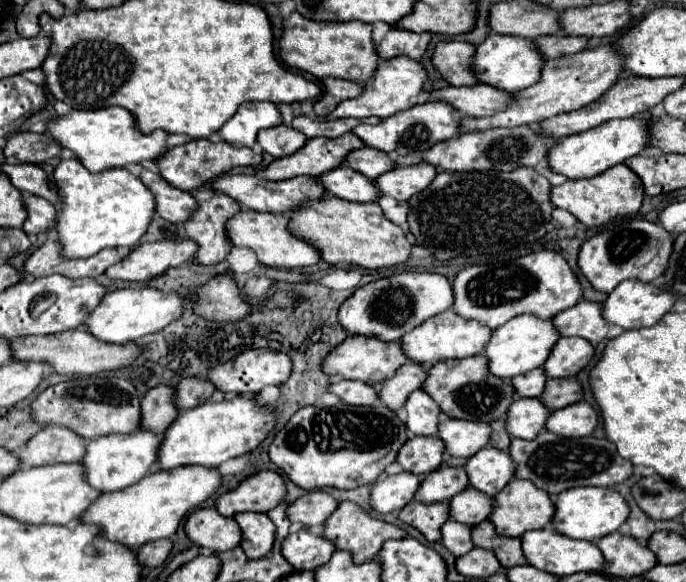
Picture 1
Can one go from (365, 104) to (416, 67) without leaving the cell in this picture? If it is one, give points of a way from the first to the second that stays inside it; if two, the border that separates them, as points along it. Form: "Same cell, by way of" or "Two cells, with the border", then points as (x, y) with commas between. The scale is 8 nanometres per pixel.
Same cell, by way of (388, 88), (401, 67)

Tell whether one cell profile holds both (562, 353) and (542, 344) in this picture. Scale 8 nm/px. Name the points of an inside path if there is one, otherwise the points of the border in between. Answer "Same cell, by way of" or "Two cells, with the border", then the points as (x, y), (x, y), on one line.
Two cells, with the border (541, 368), (541, 366), (544, 365), (544, 363), (548, 360), (548, 355), (550, 355), (550, 353), (552, 352), (554, 345), (561, 338)

